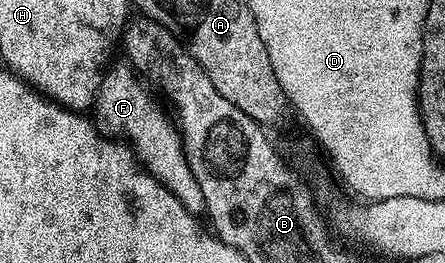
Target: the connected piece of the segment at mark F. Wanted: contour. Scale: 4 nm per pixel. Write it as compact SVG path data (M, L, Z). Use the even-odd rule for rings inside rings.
M127 63L115 64L105 71L100 83L94 105L95 123L101 132L127 141L144 171L162 182L162 186L171 190L191 212L203 213L206 207L202 186L198 186L198 178L194 178L194 170L190 170L188 165L184 153L184 137L181 136L179 127L174 123L173 117L171 120L152 101L151 94L139 84L137 73Z

